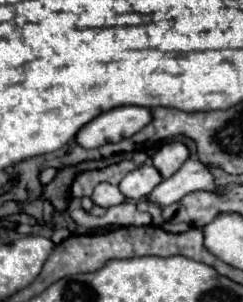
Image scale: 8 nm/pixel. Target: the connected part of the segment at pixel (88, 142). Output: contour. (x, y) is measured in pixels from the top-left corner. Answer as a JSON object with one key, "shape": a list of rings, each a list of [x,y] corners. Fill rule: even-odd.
{"shape":[[[119,106],[85,124],[75,140],[83,148],[99,148],[103,144],[129,138],[147,126],[147,122],[151,122],[151,110],[143,106]]]}

